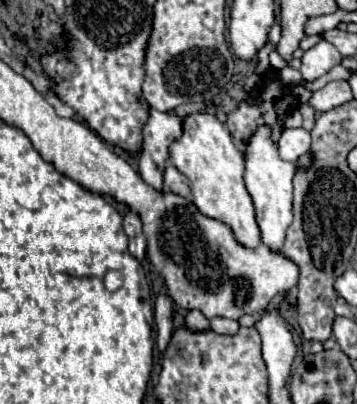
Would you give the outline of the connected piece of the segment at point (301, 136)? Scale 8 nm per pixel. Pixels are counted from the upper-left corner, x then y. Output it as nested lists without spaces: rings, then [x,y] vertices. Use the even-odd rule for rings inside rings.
[[[303,127],[299,129],[285,129],[277,141],[279,155],[285,161],[297,161],[305,151],[311,147],[311,133]]]

